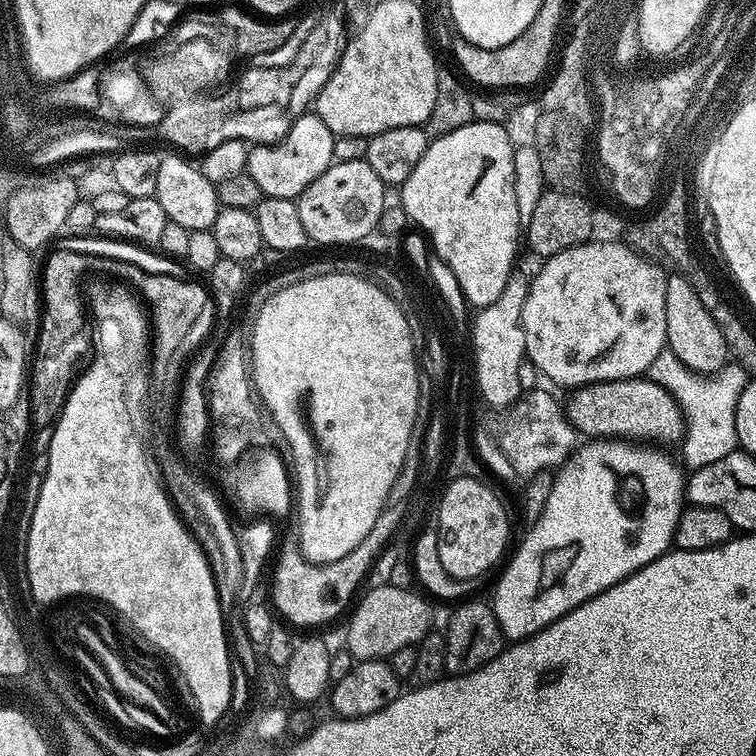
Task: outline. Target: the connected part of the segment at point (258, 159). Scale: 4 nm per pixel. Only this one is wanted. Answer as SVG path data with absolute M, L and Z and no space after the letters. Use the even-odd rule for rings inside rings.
M315 114L300 116L275 143L257 143L248 149L247 174L258 182L264 196L296 200L314 178L321 176L334 163L334 142L330 126ZM288 130L288 133L287 133Z

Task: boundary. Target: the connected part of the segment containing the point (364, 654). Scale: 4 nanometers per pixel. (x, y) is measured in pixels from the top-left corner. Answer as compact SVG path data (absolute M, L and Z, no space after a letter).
M411 589L376 591L364 601L364 607L360 608L360 611L351 609L352 621L348 624L346 651L351 654L353 661L390 658L398 650L419 644L422 637L428 633L431 625L428 623L432 620L431 614L428 613L430 604L416 600L414 596L409 595L410 591Z

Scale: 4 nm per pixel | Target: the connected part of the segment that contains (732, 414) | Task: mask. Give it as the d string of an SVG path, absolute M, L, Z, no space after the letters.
M665 350L650 362L646 376L655 384L661 384L684 411L686 431L678 451L684 455L685 469L710 466L710 462L718 462L718 458L726 458L726 454L737 451L736 407L744 385L750 379L744 365L728 362L715 375L699 375L686 367L672 351Z

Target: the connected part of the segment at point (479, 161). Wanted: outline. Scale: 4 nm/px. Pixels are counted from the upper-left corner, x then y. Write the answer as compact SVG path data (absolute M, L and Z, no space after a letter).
M483 118L477 119L471 124L462 126L458 130L454 130L445 136L437 136L429 143L426 154L422 154L422 162L418 162L418 166L414 166L414 174L410 174L410 178L406 178L406 182L399 189L399 203L403 205L408 215L409 221L430 241L431 247L436 247L435 255L443 260L446 266L453 272L454 278L457 279L458 286L464 299L471 305L473 309L479 310L490 306L490 302L494 302L494 298L498 298L498 294L502 294L502 286L506 286L508 279L512 277L516 260L516 246L522 242L522 225L518 218L517 202L514 198L514 145L510 142L510 138L506 134L506 130L500 122L493 122Z

